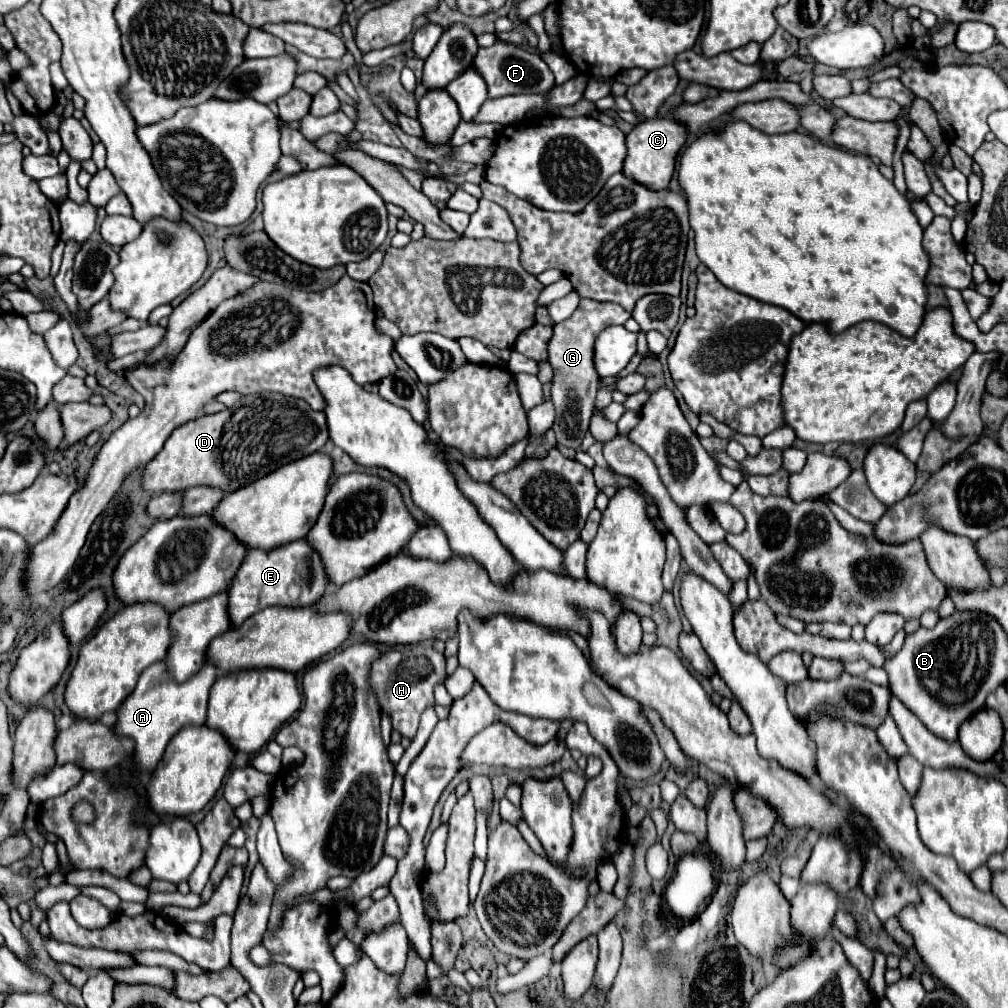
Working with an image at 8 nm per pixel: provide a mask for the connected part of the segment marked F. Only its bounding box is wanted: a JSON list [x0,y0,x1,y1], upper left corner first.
[472,42,554,98]

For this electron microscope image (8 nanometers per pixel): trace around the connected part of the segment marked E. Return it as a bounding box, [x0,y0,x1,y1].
[226,540,328,628]

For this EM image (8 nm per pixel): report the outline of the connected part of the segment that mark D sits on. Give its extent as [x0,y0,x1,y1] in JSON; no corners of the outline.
[142,392,328,492]

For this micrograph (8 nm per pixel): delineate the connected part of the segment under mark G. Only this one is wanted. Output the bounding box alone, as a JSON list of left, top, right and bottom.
[548,298,630,448]

